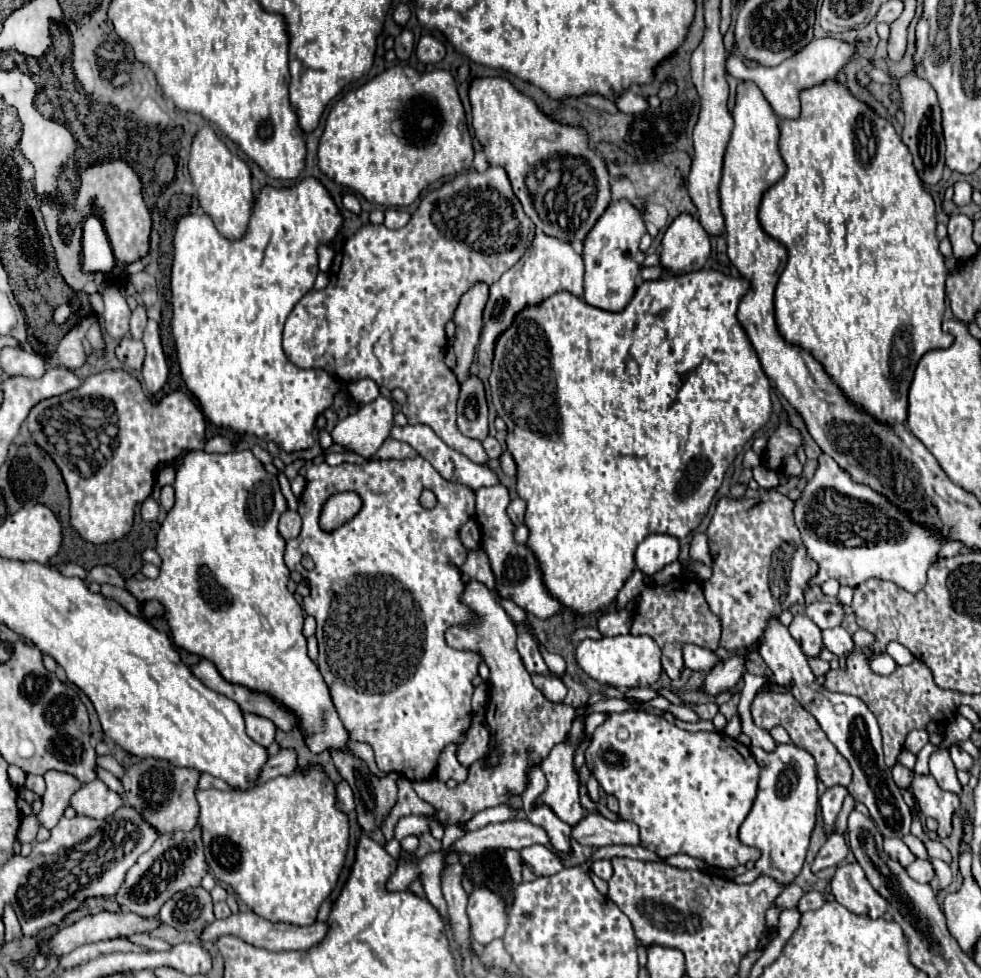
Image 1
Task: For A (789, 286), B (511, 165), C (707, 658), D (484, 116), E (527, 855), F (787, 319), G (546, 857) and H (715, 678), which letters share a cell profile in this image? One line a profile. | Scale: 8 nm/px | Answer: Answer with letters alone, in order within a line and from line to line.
A F
B D
C
E G
H

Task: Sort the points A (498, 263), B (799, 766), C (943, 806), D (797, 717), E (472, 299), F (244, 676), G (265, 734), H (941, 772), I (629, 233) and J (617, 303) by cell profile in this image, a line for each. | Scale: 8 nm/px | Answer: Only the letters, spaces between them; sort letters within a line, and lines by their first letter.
A
B
C
D
E
F
G
H
I J

